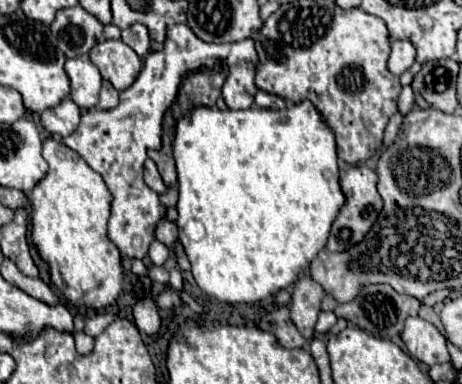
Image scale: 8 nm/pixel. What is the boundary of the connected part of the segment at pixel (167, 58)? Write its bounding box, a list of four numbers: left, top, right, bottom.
[61,24,257,258]

